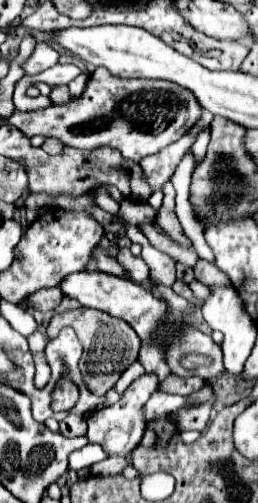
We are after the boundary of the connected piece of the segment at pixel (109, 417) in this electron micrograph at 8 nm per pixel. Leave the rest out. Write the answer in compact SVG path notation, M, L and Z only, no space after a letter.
M145 372L141 378L137 378L127 390L125 394L121 396L119 402L115 402L113 406L101 410L101 412L95 412L87 424L89 424L89 430L87 430L87 440L91 444L101 444L103 450L109 454L109 456L127 456L131 450L135 450L145 434L145 420L143 420L143 414L141 414L141 408L143 404L151 398L151 394L155 392L159 384L159 378L157 374L153 372Z

